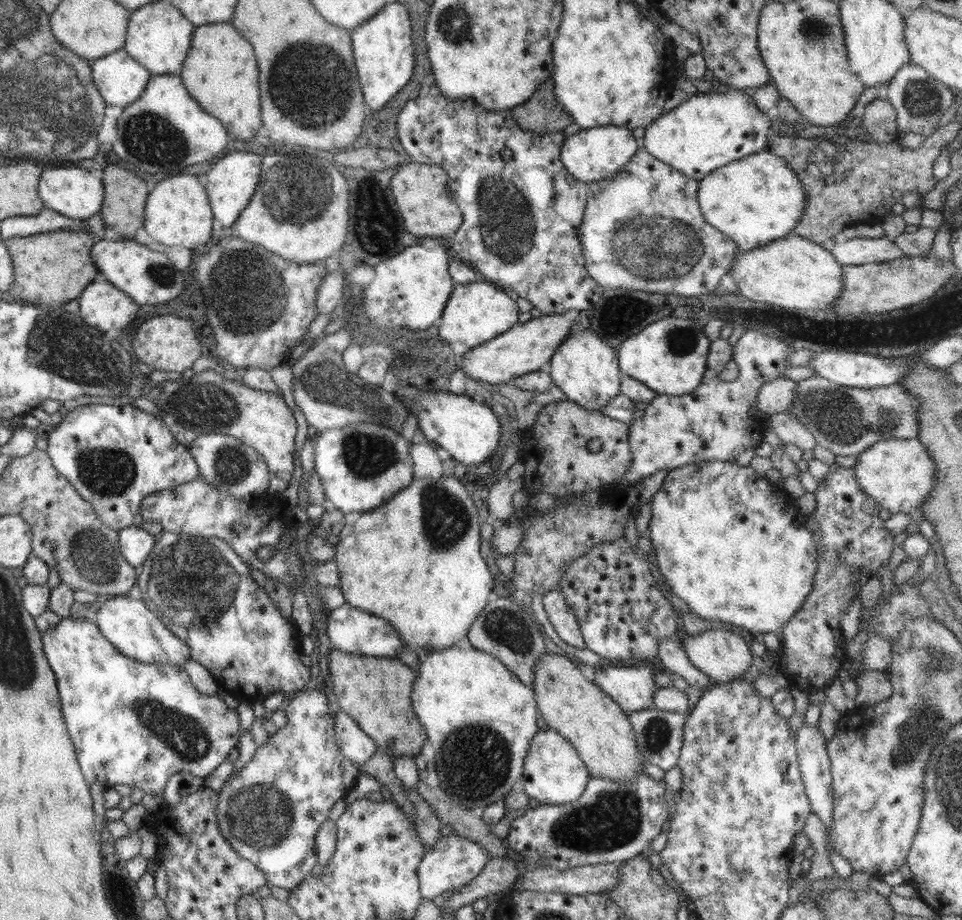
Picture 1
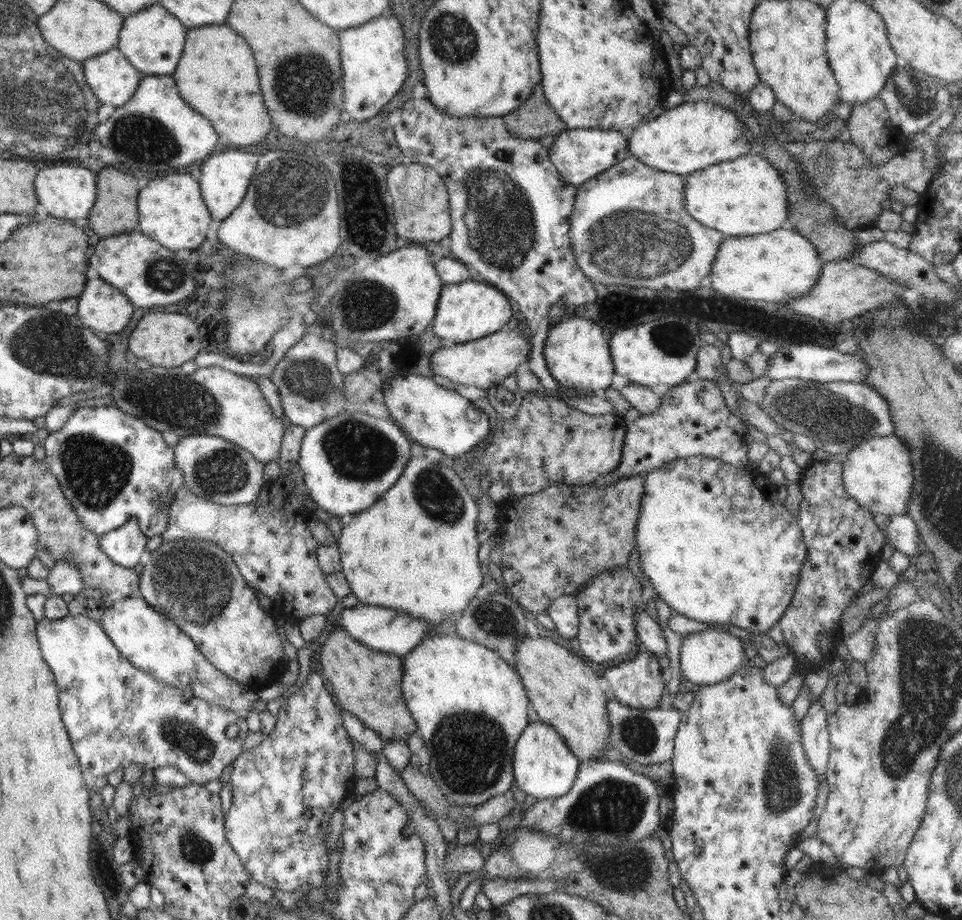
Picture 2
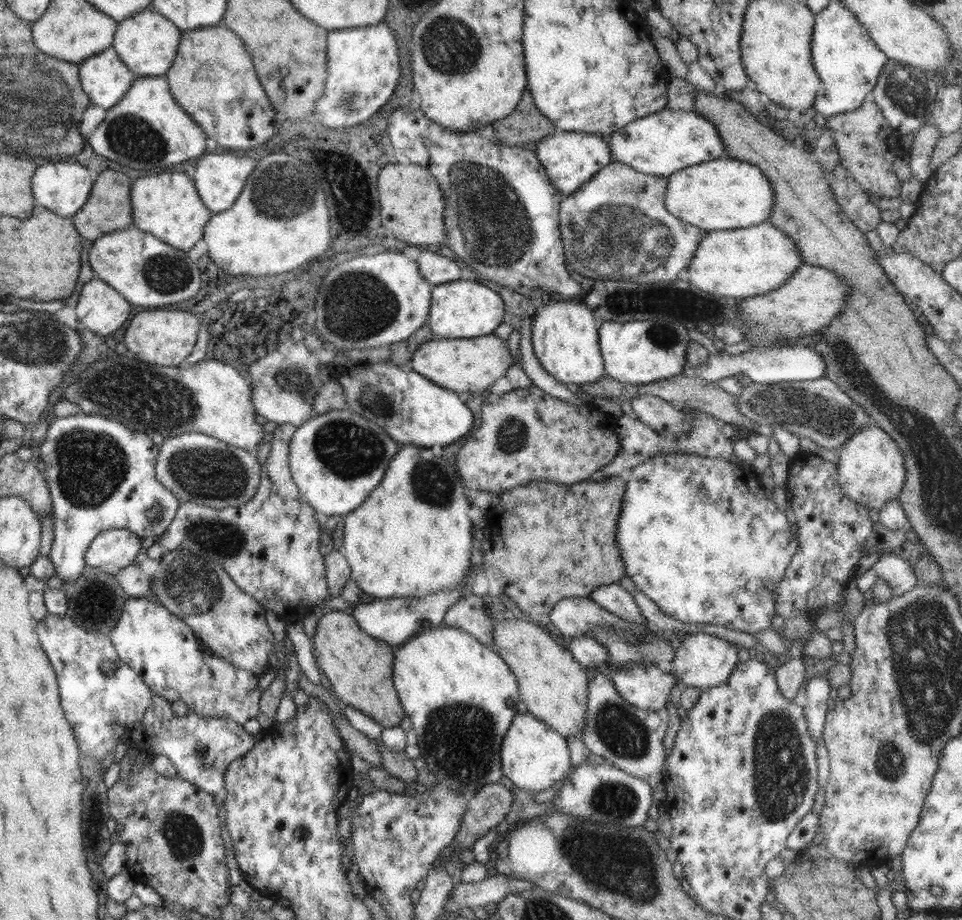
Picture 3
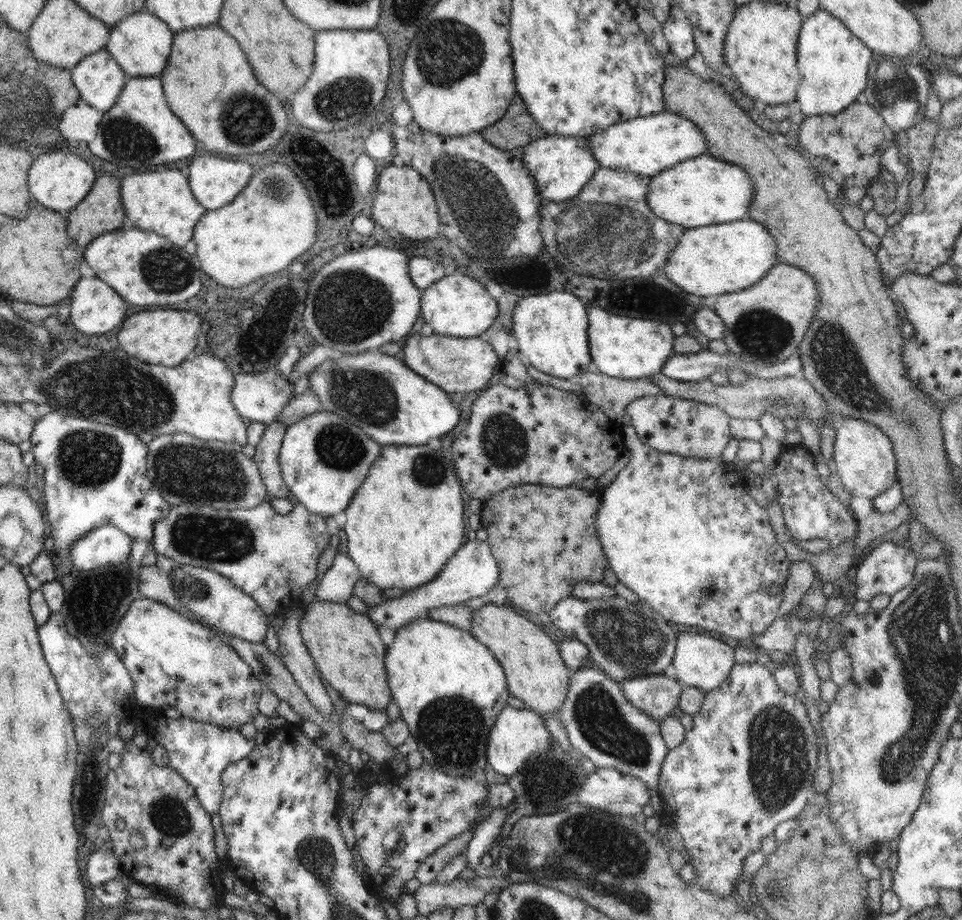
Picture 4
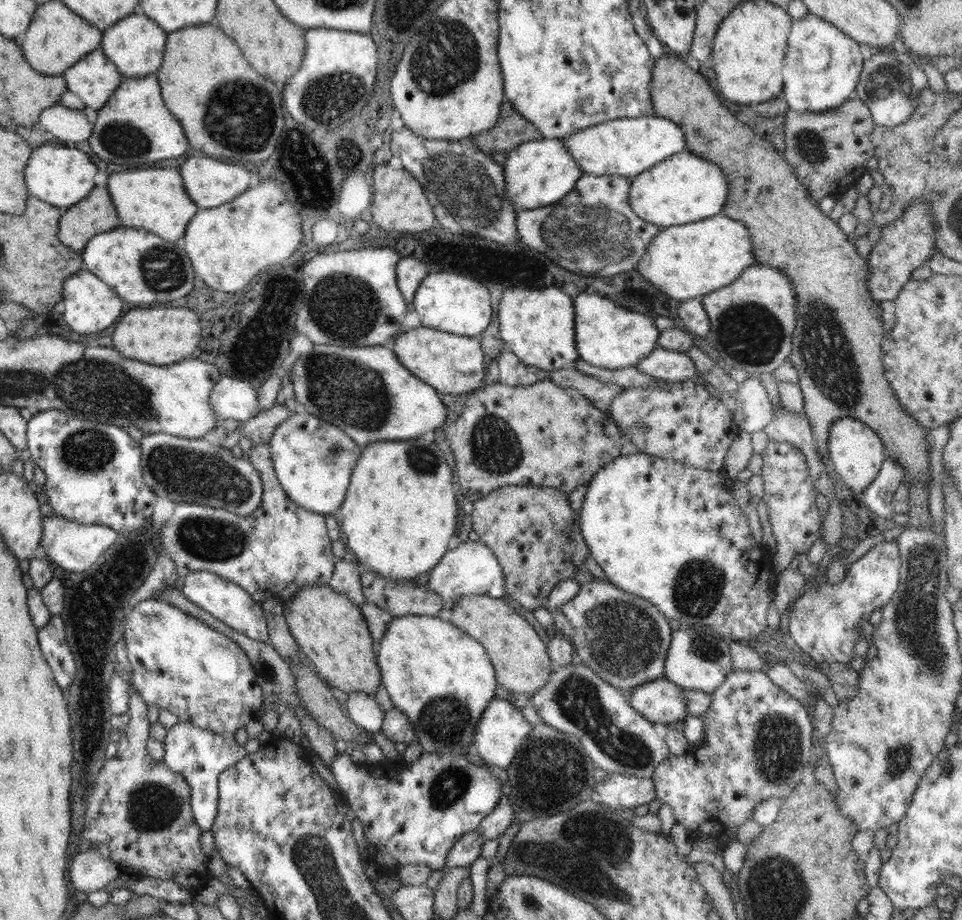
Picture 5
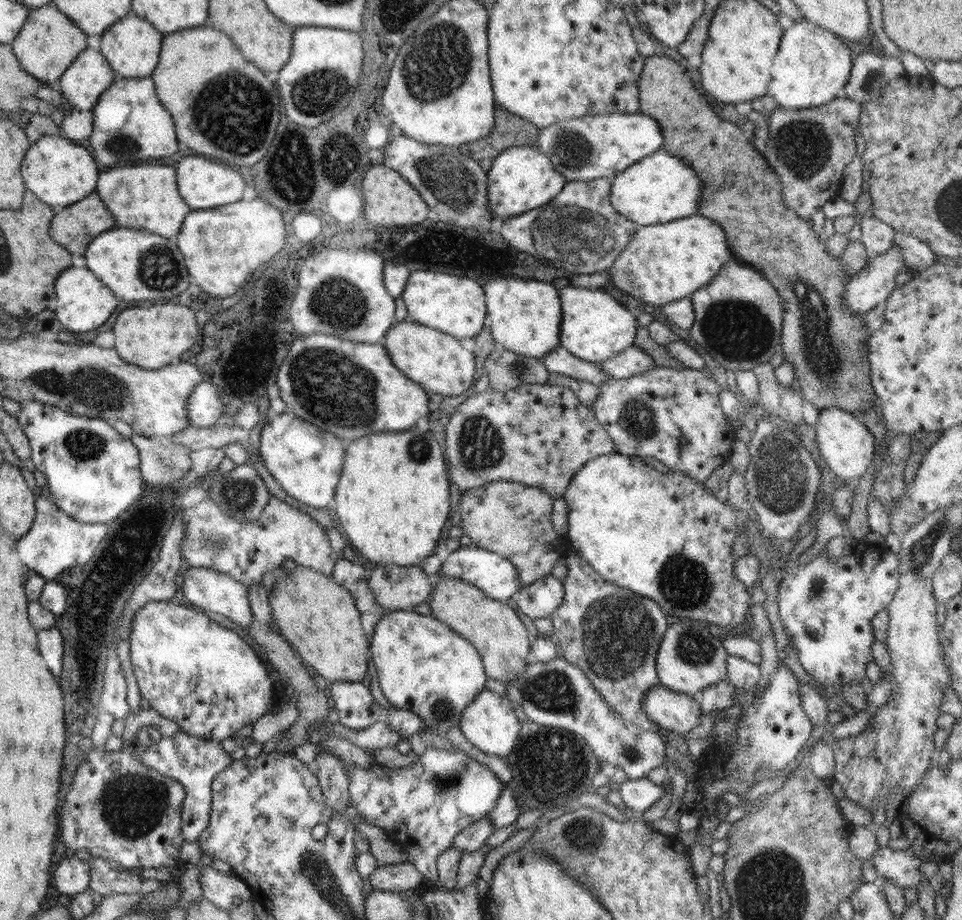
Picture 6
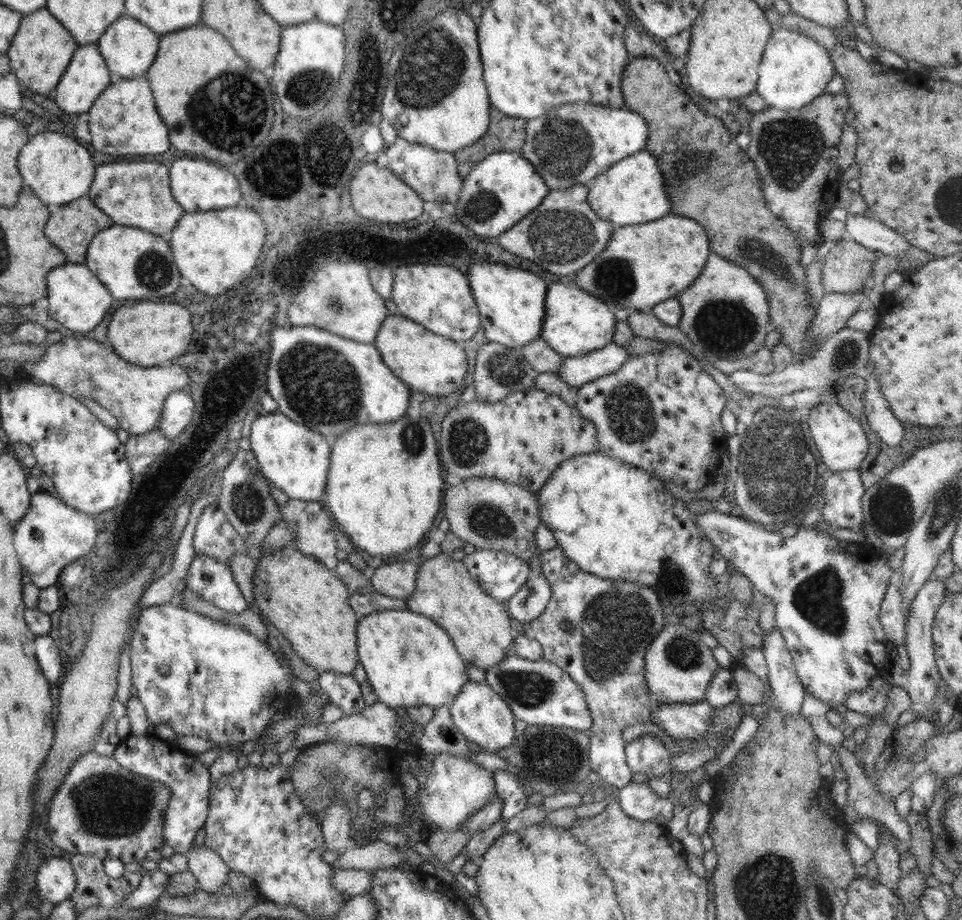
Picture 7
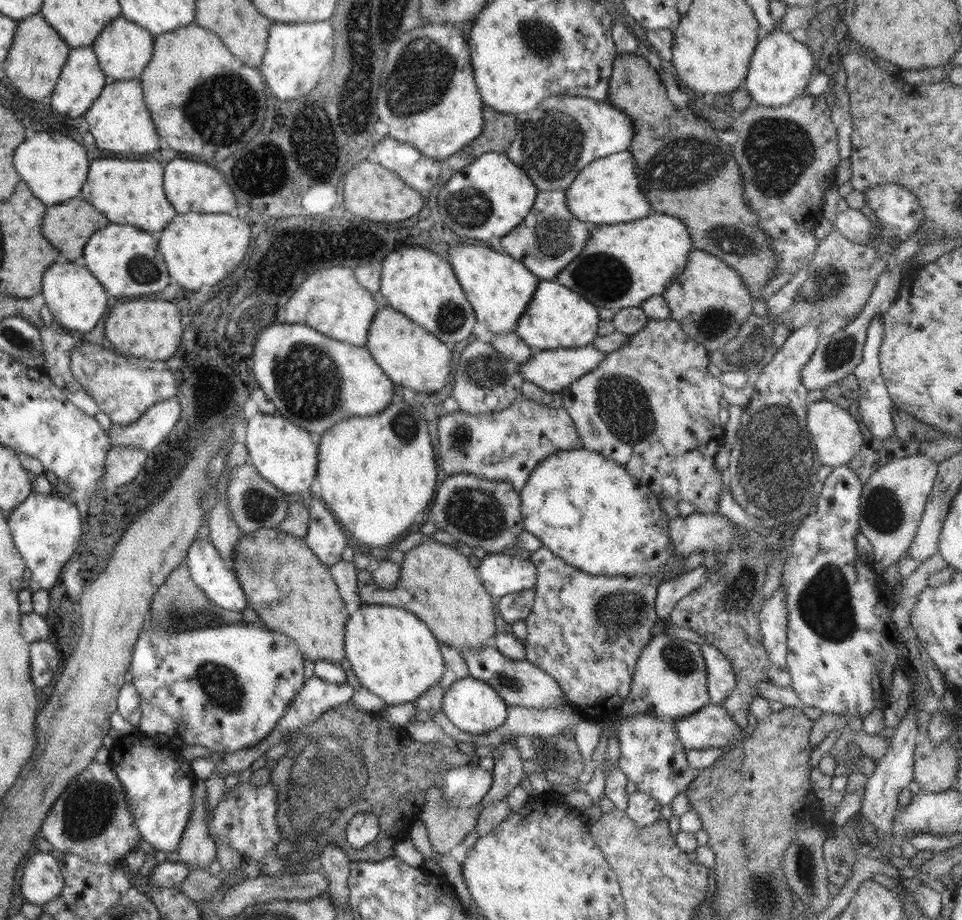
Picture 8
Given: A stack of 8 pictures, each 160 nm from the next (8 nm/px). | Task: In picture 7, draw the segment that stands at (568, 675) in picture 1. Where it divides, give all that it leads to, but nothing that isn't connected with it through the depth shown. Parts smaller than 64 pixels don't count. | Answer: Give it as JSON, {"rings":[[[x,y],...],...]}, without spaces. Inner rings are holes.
{"rings":[[[439,553],[434,558],[420,559],[418,561],[418,576],[416,588],[412,596],[405,599],[408,611],[426,616],[450,635],[458,654],[468,663],[486,671],[504,660],[511,650],[513,638],[516,633],[512,631],[514,620],[510,618],[504,603],[491,598],[469,576],[462,561],[450,558],[446,553]]]}

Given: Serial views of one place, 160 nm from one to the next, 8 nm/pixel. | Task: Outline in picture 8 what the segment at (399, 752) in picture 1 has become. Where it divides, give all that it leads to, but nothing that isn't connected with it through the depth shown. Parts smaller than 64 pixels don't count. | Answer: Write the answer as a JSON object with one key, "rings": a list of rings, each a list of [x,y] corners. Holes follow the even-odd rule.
{"rings":[[[264,527],[254,533],[242,532],[235,546],[234,564],[231,568],[235,571],[249,606],[258,613],[268,629],[286,633],[295,642],[304,658],[312,662],[325,660],[341,664],[346,654],[344,633],[350,615],[344,607],[345,602],[338,593],[338,587],[329,568],[310,551],[305,539],[277,528]]]}

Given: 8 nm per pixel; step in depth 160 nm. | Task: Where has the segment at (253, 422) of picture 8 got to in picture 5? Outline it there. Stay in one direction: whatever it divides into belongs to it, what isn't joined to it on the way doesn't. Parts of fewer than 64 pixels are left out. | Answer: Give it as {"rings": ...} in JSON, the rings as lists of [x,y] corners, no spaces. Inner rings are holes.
{"rings":[[[302,410],[292,412],[286,420],[283,420],[275,428],[268,443],[277,480],[284,492],[306,510],[321,515],[333,515],[345,499],[351,472],[360,456],[362,447],[356,444],[341,428]]]}

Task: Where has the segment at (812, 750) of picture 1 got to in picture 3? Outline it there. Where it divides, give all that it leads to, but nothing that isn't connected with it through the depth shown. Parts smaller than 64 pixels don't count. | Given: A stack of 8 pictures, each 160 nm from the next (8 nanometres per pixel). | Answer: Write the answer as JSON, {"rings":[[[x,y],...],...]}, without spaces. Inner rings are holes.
{"rings":[[[818,676],[810,678],[806,686],[806,702],[804,702],[803,713],[809,724],[809,731],[813,736],[815,744],[822,741],[824,732],[825,716],[828,710],[828,699],[830,690],[828,680]]]}

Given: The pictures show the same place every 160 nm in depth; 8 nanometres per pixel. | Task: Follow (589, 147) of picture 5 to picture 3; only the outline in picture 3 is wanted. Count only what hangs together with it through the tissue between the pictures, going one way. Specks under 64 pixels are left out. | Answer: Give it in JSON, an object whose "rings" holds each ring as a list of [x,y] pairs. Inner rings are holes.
{"rings":[[[665,108],[654,115],[629,122],[607,138],[613,161],[659,177],[669,177],[683,168],[726,156],[726,147],[717,128],[694,111]]]}

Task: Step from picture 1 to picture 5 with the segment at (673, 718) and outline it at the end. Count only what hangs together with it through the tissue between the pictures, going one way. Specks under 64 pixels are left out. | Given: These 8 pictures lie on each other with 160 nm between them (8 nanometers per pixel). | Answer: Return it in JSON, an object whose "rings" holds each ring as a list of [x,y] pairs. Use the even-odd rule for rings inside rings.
{"rings":[[[577,661],[564,666],[554,665],[548,684],[536,690],[530,701],[542,717],[544,724],[576,738],[583,746],[586,756],[594,762],[594,766],[606,772],[650,779],[658,764],[666,760],[671,753],[666,741],[656,733],[654,724],[646,720],[645,716],[638,714],[629,704],[628,698],[618,691],[618,688],[606,683],[591,668]]]}

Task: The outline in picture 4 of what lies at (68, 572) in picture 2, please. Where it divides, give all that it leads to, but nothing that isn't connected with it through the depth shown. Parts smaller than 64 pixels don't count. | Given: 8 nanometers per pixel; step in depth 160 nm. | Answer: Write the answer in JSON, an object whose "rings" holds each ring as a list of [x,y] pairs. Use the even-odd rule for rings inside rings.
{"rings":[[[61,410],[48,412],[35,422],[31,437],[31,453],[35,462],[44,468],[44,498],[46,514],[50,526],[49,534],[55,540],[57,552],[70,554],[74,541],[81,539],[89,530],[112,525],[119,528],[134,541],[153,538],[155,524],[168,516],[171,503],[162,498],[162,494],[146,476],[147,444],[124,428],[102,424],[96,420],[68,416]]]}

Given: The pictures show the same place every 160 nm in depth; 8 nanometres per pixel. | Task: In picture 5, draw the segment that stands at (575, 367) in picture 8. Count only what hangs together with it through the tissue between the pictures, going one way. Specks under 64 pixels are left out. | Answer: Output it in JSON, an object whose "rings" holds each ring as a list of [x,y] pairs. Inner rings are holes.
{"rings":[[[659,345],[637,362],[637,369],[648,376],[662,379],[663,381],[678,382],[681,380],[693,380],[703,384],[712,391],[712,386],[701,377],[701,373],[695,367],[694,361],[685,353],[678,353],[661,348]]]}

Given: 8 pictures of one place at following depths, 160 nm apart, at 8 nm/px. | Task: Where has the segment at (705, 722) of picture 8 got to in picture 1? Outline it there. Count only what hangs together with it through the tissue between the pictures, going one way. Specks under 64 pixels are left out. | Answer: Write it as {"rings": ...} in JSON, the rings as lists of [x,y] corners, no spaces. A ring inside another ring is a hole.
{"rings":[[[606,663],[595,667],[593,683],[615,700],[626,713],[641,711],[654,707],[655,674],[650,664],[634,667],[634,663],[617,666],[615,663]]]}

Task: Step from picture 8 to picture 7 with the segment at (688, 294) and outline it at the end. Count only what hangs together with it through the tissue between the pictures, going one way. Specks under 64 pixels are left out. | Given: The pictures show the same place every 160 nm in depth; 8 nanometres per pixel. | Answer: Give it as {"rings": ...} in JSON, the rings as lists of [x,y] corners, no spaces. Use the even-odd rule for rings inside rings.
{"rings":[[[712,253],[706,259],[705,267],[699,272],[697,279],[675,297],[682,309],[677,327],[694,343],[696,351],[702,357],[708,357],[712,361],[722,358],[746,358],[764,346],[767,335],[766,324],[770,323],[770,307],[766,291],[745,268]]]}

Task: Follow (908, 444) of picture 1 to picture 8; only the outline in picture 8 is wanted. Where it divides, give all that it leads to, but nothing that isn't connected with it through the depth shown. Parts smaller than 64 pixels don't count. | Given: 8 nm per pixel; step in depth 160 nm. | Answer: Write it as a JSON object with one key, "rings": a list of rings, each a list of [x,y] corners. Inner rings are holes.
{"rings":[[[810,400],[807,404],[806,422],[811,438],[816,444],[815,452],[818,453],[823,465],[837,466],[846,465],[851,458],[856,456],[862,446],[862,434],[858,421],[841,406],[826,400]]]}

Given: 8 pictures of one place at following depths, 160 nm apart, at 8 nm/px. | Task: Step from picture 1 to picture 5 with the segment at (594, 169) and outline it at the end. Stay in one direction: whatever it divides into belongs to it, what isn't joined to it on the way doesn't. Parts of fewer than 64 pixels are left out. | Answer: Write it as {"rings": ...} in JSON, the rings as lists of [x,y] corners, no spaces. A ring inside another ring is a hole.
{"rings":[[[562,139],[529,141],[521,146],[516,146],[512,151],[508,152],[507,160],[503,163],[503,167],[505,172],[505,193],[507,199],[516,209],[534,209],[558,202],[573,190],[576,181],[584,174],[575,163],[572,155],[568,153],[566,140]]]}

